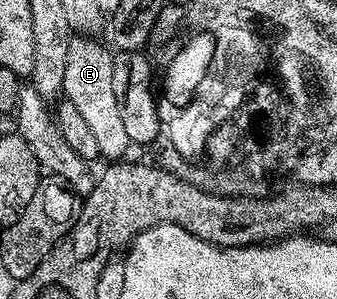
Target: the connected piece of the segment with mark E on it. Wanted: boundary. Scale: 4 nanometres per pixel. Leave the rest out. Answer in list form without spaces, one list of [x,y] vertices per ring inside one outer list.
[[[95,36],[72,37],[65,60],[65,80],[62,97],[77,104],[81,117],[89,124],[93,136],[99,145],[99,153],[107,160],[119,160],[132,145],[129,135],[125,133],[125,123],[121,121],[121,108],[117,92],[113,88],[113,68],[115,59],[106,45],[102,46]]]

